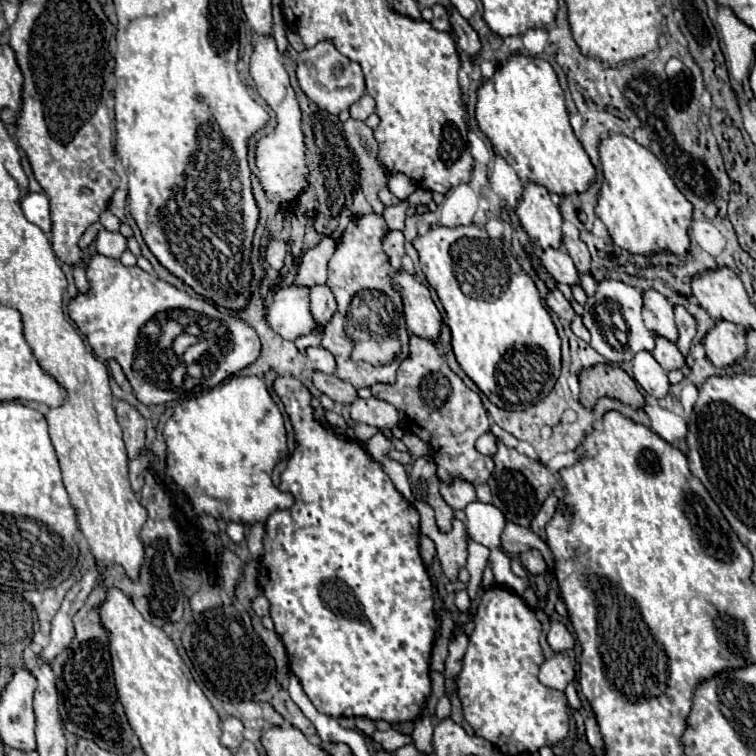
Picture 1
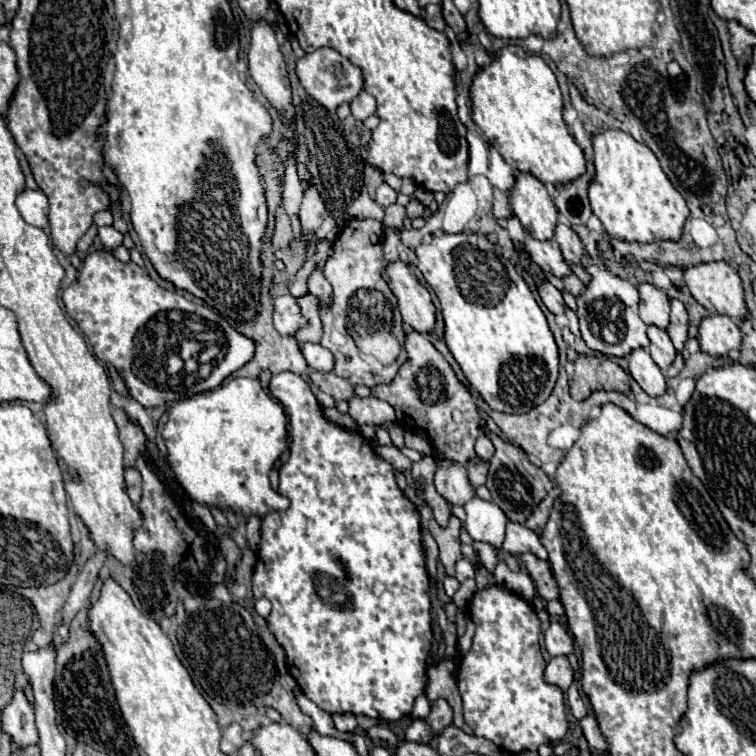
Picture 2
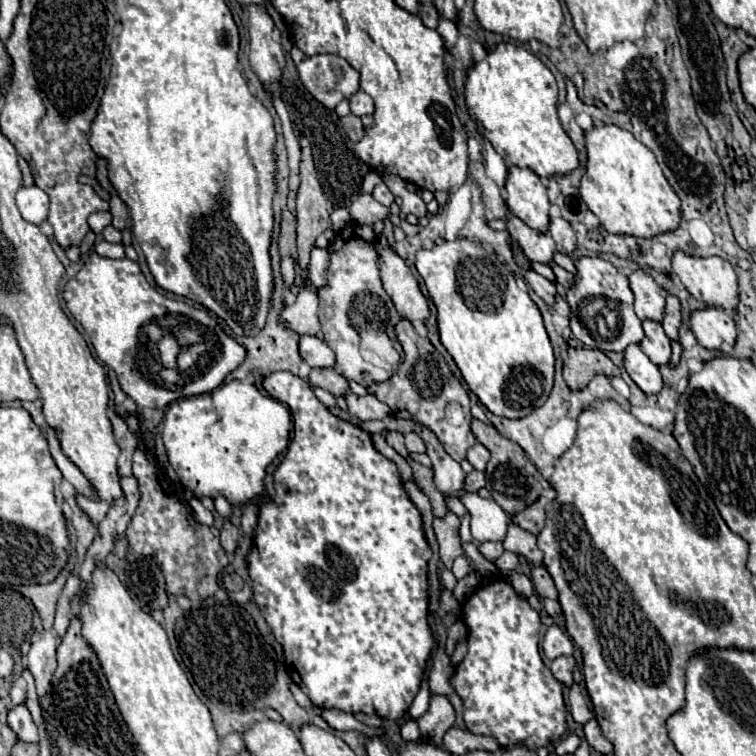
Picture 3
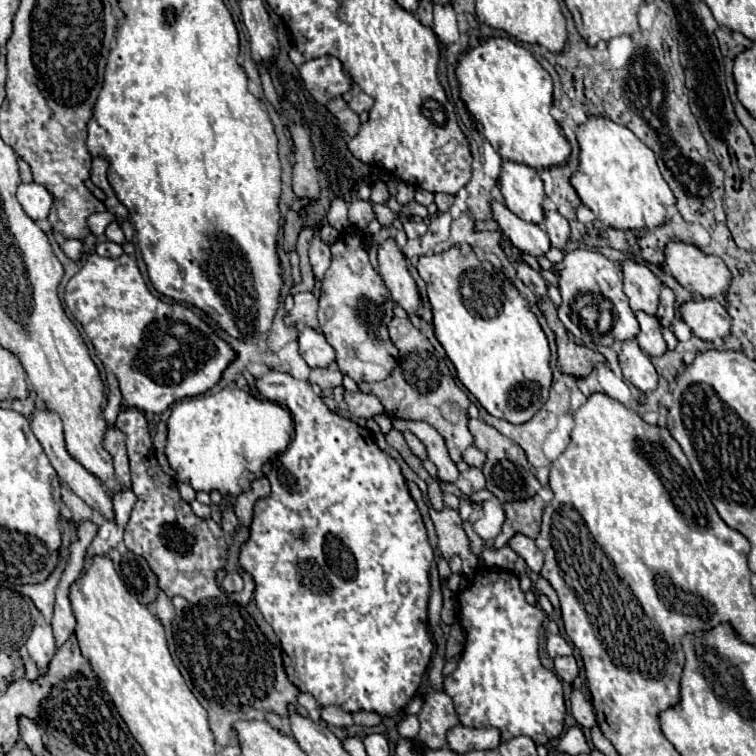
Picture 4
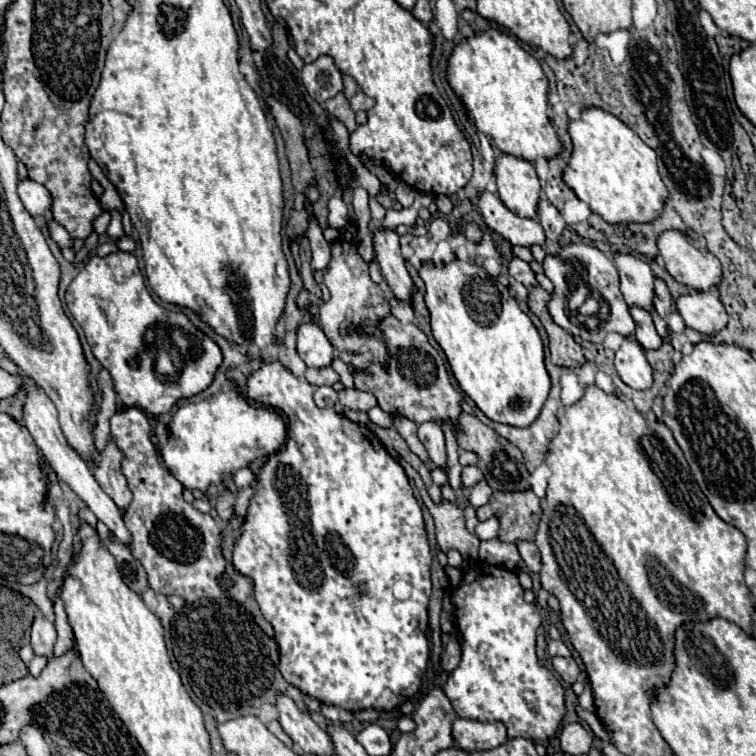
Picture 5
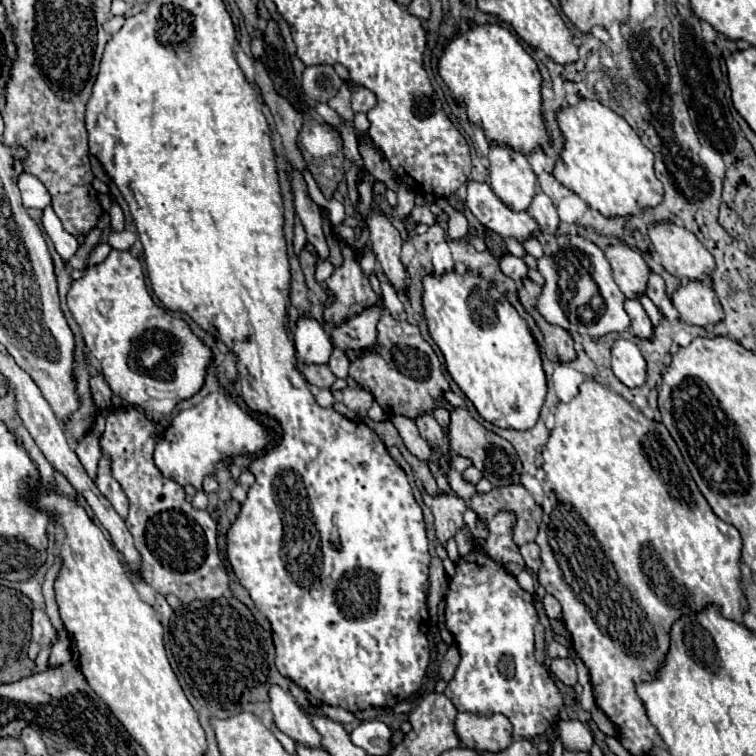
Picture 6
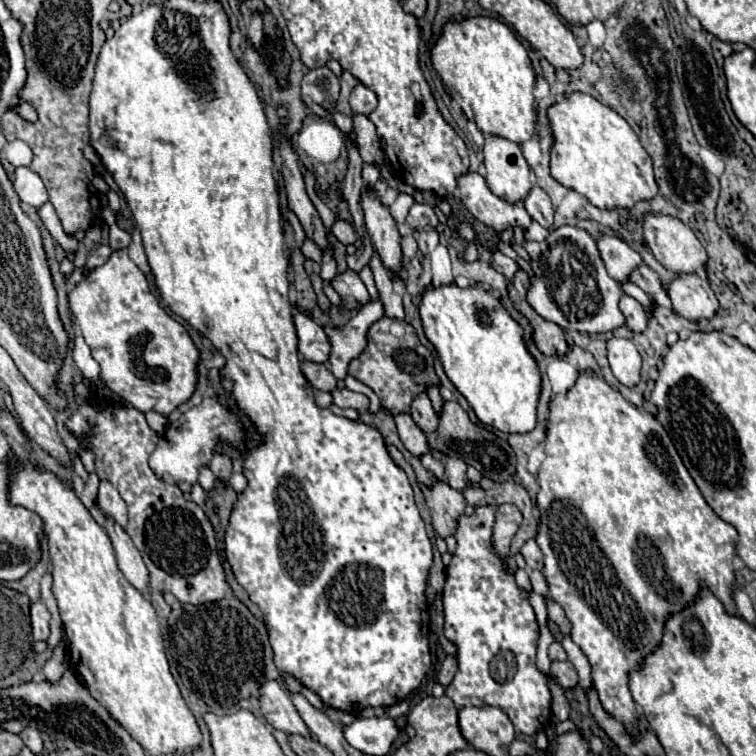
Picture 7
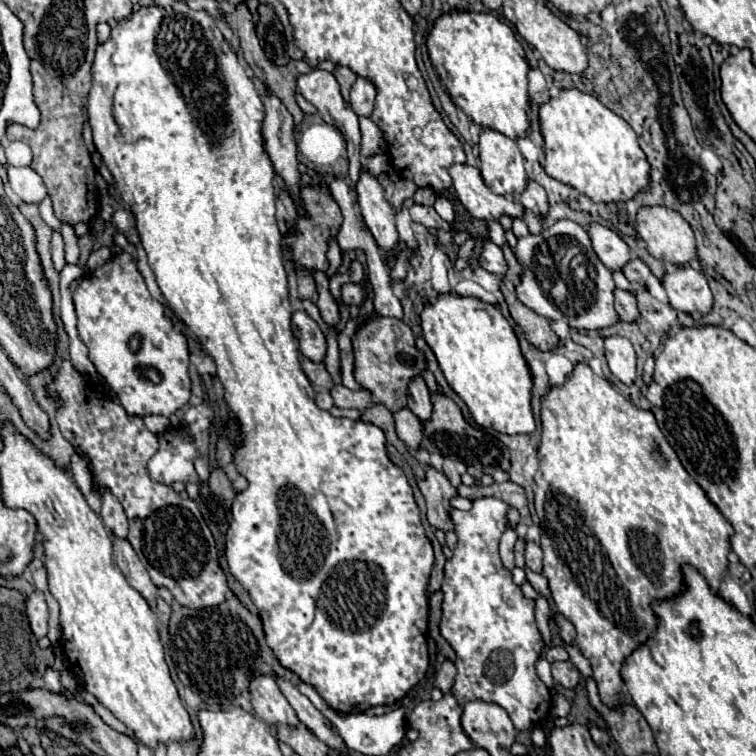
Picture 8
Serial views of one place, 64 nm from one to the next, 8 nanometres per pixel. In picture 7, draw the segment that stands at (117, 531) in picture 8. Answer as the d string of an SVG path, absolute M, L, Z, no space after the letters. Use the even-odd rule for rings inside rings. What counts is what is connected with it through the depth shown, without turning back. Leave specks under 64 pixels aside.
M100 482L100 492L96 498L98 506L102 508L102 512L106 514L106 518L112 518L114 522L118 522L122 528L128 526L128 512L126 512L126 504L120 498L120 494L116 492L116 488L112 488L112 484L108 482Z

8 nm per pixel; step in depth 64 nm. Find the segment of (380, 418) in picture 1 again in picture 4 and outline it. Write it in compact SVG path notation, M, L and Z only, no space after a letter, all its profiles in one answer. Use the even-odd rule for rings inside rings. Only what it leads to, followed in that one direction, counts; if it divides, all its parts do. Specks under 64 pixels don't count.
M344 392L344 402L354 416L362 416L362 418L372 418L374 414L384 410L376 396L364 392Z

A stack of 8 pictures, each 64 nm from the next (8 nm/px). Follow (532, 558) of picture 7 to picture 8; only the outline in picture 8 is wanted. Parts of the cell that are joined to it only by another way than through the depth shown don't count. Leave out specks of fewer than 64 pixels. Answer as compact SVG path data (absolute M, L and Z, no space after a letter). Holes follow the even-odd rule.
M526 542L526 566L532 570L532 572L538 572L542 574L542 548L534 542Z

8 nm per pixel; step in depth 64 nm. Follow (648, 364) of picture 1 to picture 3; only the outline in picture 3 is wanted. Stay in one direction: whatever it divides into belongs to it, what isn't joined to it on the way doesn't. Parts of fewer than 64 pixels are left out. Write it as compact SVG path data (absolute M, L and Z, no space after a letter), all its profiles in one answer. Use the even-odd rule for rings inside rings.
M630 344L624 350L624 368L644 394L658 394L662 390L662 376L658 366L650 362L638 344Z

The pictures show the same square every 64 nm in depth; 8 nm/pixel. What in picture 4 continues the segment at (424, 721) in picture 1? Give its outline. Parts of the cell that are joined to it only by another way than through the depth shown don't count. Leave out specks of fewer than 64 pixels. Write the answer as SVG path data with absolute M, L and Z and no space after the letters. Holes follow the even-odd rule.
M406 716L398 722L398 732L402 738L412 738L418 734L418 720L416 716Z

